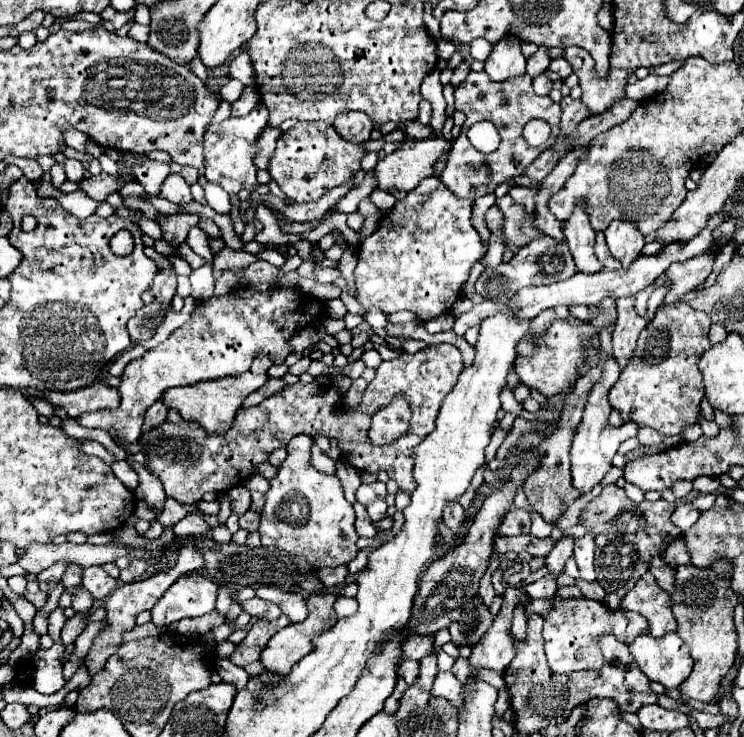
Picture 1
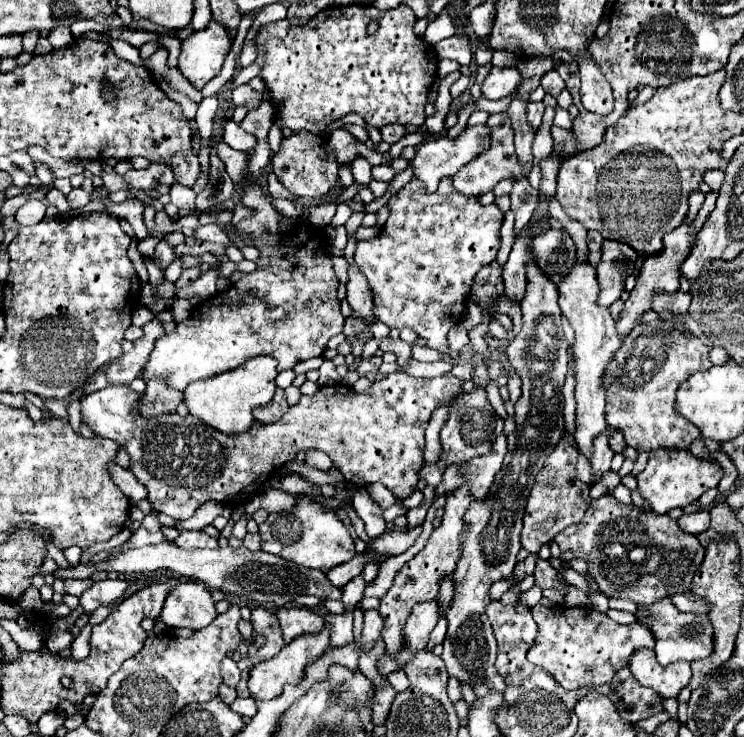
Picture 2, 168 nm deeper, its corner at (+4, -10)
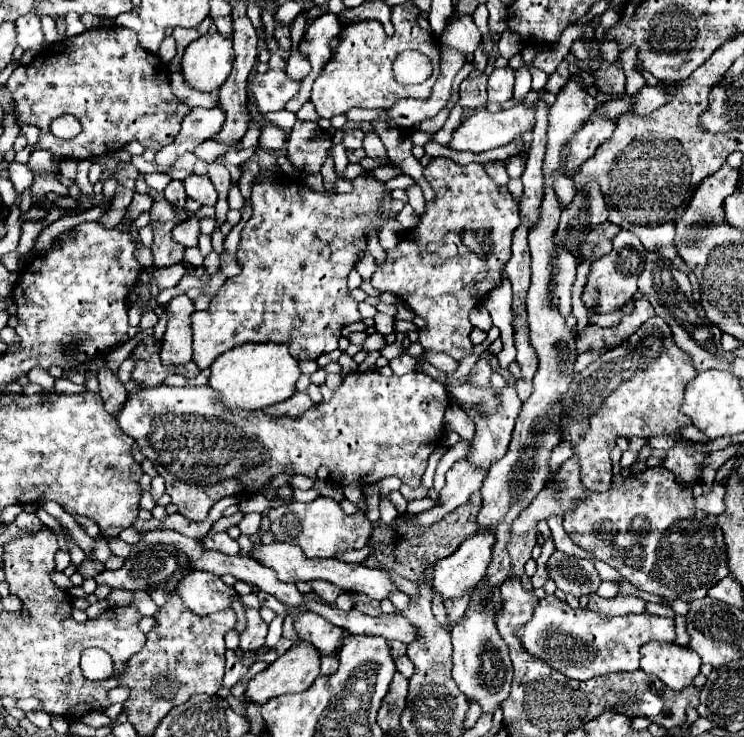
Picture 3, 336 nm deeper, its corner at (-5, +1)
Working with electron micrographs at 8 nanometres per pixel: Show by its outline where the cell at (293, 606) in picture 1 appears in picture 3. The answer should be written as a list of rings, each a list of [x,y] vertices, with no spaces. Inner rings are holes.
[[[300,611],[294,617],[294,629],[300,639],[312,641],[320,653],[334,653],[338,649],[338,639],[342,637],[342,629],[320,617],[318,613]]]

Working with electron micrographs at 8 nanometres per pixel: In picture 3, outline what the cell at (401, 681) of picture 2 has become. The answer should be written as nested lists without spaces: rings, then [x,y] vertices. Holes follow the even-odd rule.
[[[404,655],[404,657],[398,657],[396,661],[396,669],[406,677],[406,679],[410,679],[412,677],[412,673],[414,673],[414,663]]]

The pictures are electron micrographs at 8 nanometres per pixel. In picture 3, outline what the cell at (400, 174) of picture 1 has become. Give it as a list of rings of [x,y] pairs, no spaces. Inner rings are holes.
[[[516,105],[512,109],[500,109],[498,113],[492,113],[488,109],[476,109],[470,117],[466,117],[454,131],[452,139],[448,143],[448,149],[454,151],[470,151],[470,153],[480,153],[480,151],[490,151],[502,145],[508,145],[514,141],[518,135],[534,127],[534,107],[528,109],[524,105]]]

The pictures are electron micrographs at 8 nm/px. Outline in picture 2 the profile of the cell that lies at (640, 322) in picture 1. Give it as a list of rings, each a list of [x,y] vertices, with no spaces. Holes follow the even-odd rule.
[[[681,224],[679,228],[671,230],[665,238],[663,238],[663,252],[659,252],[659,256],[651,256],[643,262],[643,270],[641,274],[637,276],[637,282],[635,282],[635,288],[631,290],[631,296],[629,300],[625,302],[625,308],[623,308],[623,316],[617,320],[615,328],[619,332],[619,338],[625,338],[637,324],[639,324],[639,318],[643,316],[645,310],[651,308],[651,296],[657,294],[657,292],[673,292],[673,290],[679,290],[679,266],[681,262],[687,258],[689,250],[691,250],[691,244],[695,242],[695,236],[689,234],[689,226],[687,224]]]

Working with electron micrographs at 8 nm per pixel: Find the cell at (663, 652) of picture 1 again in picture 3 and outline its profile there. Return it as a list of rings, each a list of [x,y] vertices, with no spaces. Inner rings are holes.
[[[650,641],[640,649],[640,653],[640,669],[656,675],[666,687],[674,691],[692,685],[692,679],[700,673],[702,661],[698,653],[676,643]]]

